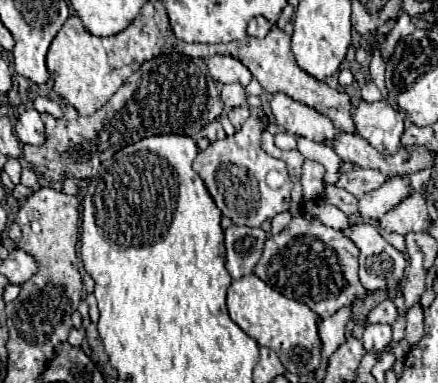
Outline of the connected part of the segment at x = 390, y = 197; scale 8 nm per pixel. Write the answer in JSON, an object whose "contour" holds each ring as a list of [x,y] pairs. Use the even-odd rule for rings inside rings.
{"contour":[[[390,177],[380,189],[370,191],[358,199],[358,213],[364,221],[378,221],[386,211],[396,207],[408,193],[410,189],[406,177]]]}

